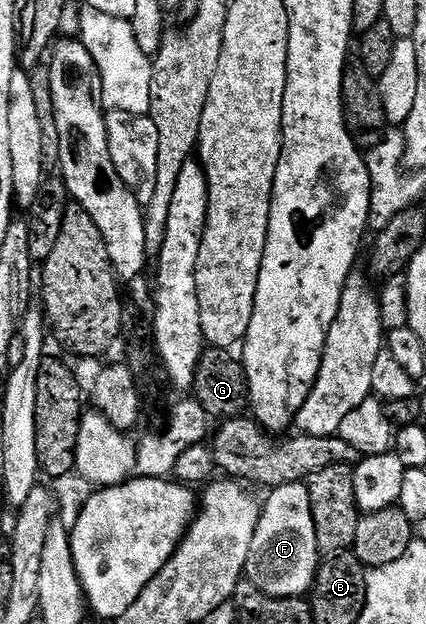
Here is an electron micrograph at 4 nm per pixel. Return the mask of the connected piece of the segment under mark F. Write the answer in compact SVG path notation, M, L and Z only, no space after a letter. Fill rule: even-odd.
M301 481L282 484L280 487L273 489L268 496L268 499L263 499L260 508L260 519L258 520L258 528L254 532L254 540L250 540L250 556L246 560L246 568L244 569L247 581L252 582L258 588L262 588L262 592L266 592L275 598L304 598L316 584L316 572L320 569L320 563L322 561L322 551L318 544L318 532L314 528L314 512L310 508L310 492L308 491L307 485Z

